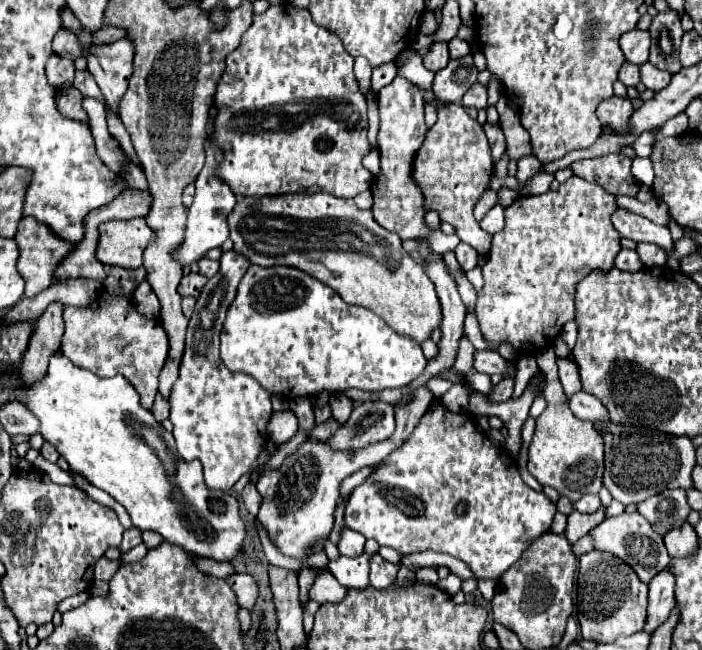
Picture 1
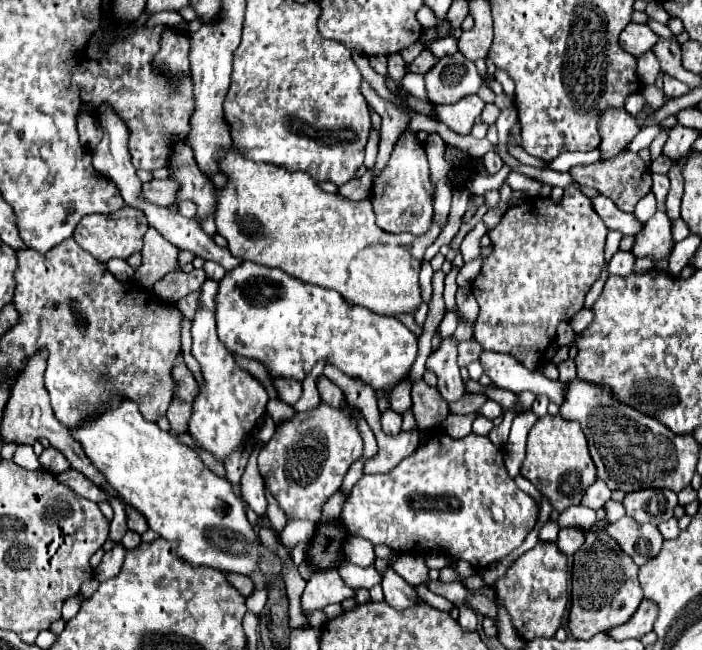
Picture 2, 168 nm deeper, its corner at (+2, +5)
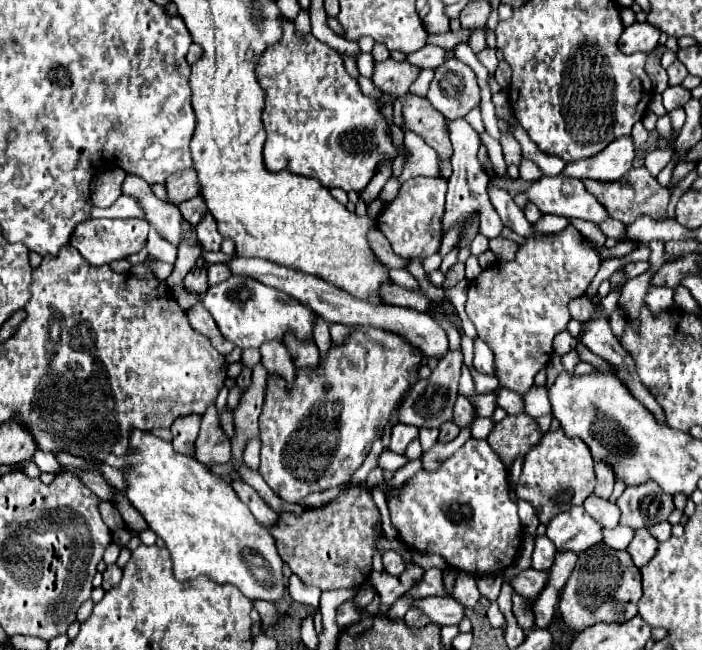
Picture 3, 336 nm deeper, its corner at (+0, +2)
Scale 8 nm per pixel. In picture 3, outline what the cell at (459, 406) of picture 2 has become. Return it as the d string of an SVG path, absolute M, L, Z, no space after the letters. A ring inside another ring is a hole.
M450 419L440 427L440 441L452 441L460 433L460 427Z

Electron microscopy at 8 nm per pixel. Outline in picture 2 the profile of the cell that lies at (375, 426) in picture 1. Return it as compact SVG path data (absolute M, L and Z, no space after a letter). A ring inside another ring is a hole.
M386 410L382 414L382 430L384 434L390 434L390 436L396 436L400 430L402 430L402 416L394 410Z

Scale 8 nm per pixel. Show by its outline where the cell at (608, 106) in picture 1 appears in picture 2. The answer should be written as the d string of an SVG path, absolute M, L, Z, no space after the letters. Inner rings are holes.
M606 110L600 114L600 160L610 160L624 152L640 126L626 110Z

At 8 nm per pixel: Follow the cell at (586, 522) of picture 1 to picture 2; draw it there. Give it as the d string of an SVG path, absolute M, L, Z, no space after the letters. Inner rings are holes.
M574 528L560 530L558 540L556 540L558 550L562 550L562 554L566 554L566 556L572 556L582 546L582 542L584 542L584 532L582 530L574 530Z

